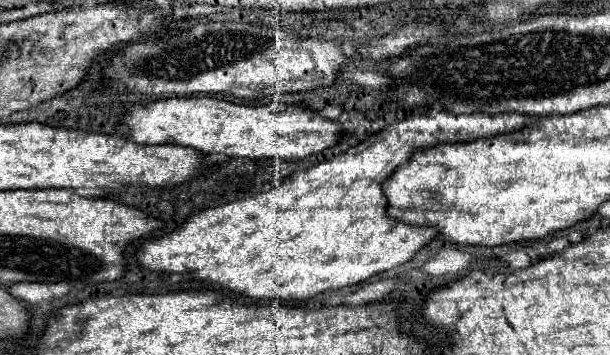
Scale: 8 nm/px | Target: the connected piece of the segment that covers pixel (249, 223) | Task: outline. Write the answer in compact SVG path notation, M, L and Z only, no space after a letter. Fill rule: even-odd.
M436 112L436 114L412 114L408 118L404 118L402 122L396 122L396 124L390 124L386 126L384 130L372 134L370 138L366 138L364 142L360 142L358 146L352 146L346 154L340 154L340 156L334 156L332 160L326 160L326 162L320 162L318 166L312 166L308 170L300 170L300 172L294 172L285 179L276 179L271 182L269 190L266 192L260 192L256 196L250 196L250 198L244 198L244 200L234 200L234 202L226 202L222 206L214 206L214 208L206 208L194 216L190 216L180 228L176 228L174 232L170 234L164 234L162 238L154 238L154 240L148 240L142 244L142 248L136 252L136 258L138 262L148 268L148 270L158 270L158 272L186 272L186 270L196 270L194 278L196 280L204 280L204 282L210 282L210 284L218 284L222 290L234 290L234 292L240 292L240 294L246 294L250 298L278 298L278 300L306 300L306 298L312 298L324 290L336 290L336 288L344 288L344 286L350 286L350 284L358 284L358 282L364 282L368 280L370 276L378 274L378 272L384 272L384 270L390 270L390 268L396 268L404 262L408 262L420 248L424 248L432 238L438 236L438 230L432 228L432 226L410 226L402 220L396 220L396 218L390 218L386 214L386 208L388 208L388 200L384 198L384 190L382 190L382 184L392 176L392 172L396 170L396 166L400 164L406 164L410 160L410 156L416 152L416 150L424 150L424 148L432 148L432 146L438 146L438 144L456 144L456 142L474 142L478 138L488 138L488 136L496 136L498 132L504 134L504 132L514 132L514 130L520 130L528 124L532 124L534 118L522 118L522 114L494 114L494 118L488 118L488 114L450 114L450 112Z

